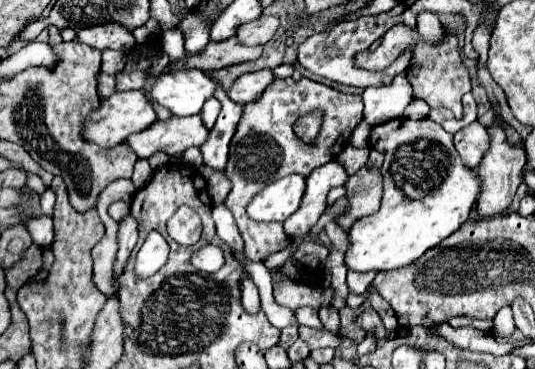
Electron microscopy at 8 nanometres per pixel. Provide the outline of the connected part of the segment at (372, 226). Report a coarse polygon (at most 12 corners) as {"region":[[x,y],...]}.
{"region":[[431,118],[373,126],[383,200],[349,228],[349,270],[415,262],[481,194]]}

